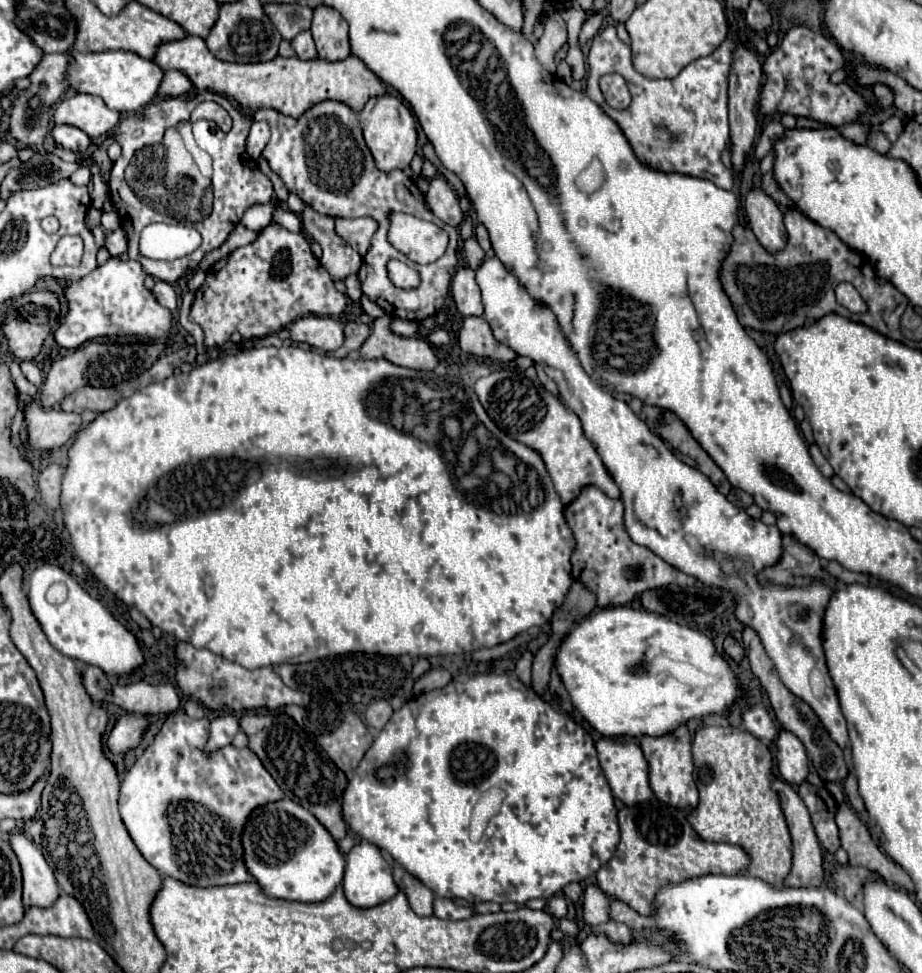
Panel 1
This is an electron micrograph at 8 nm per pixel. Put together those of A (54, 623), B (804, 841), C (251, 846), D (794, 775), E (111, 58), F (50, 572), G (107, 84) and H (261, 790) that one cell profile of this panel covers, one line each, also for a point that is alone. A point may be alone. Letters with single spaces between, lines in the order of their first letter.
A F
B
C
D
E G
H

